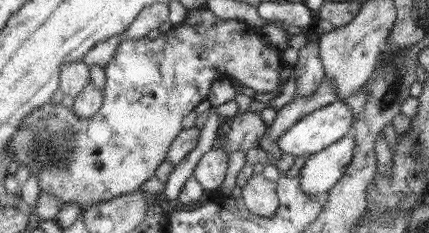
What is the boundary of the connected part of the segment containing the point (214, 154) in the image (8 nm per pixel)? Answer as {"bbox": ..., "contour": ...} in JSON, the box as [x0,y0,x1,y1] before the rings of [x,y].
{"bbox":[195,148,231,190],"contour":[[[214,148],[205,154],[203,161],[195,171],[195,177],[203,183],[205,190],[217,190],[227,180],[229,168],[231,168],[231,153]]]}

